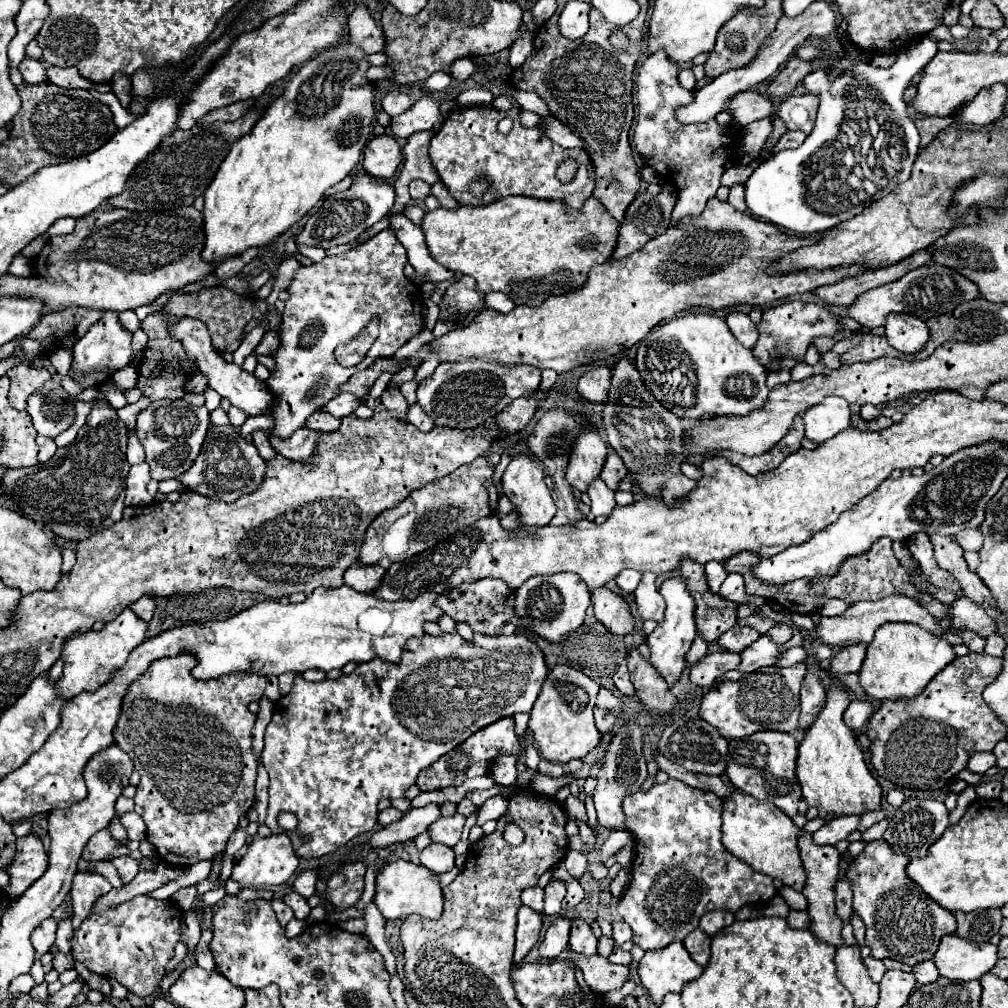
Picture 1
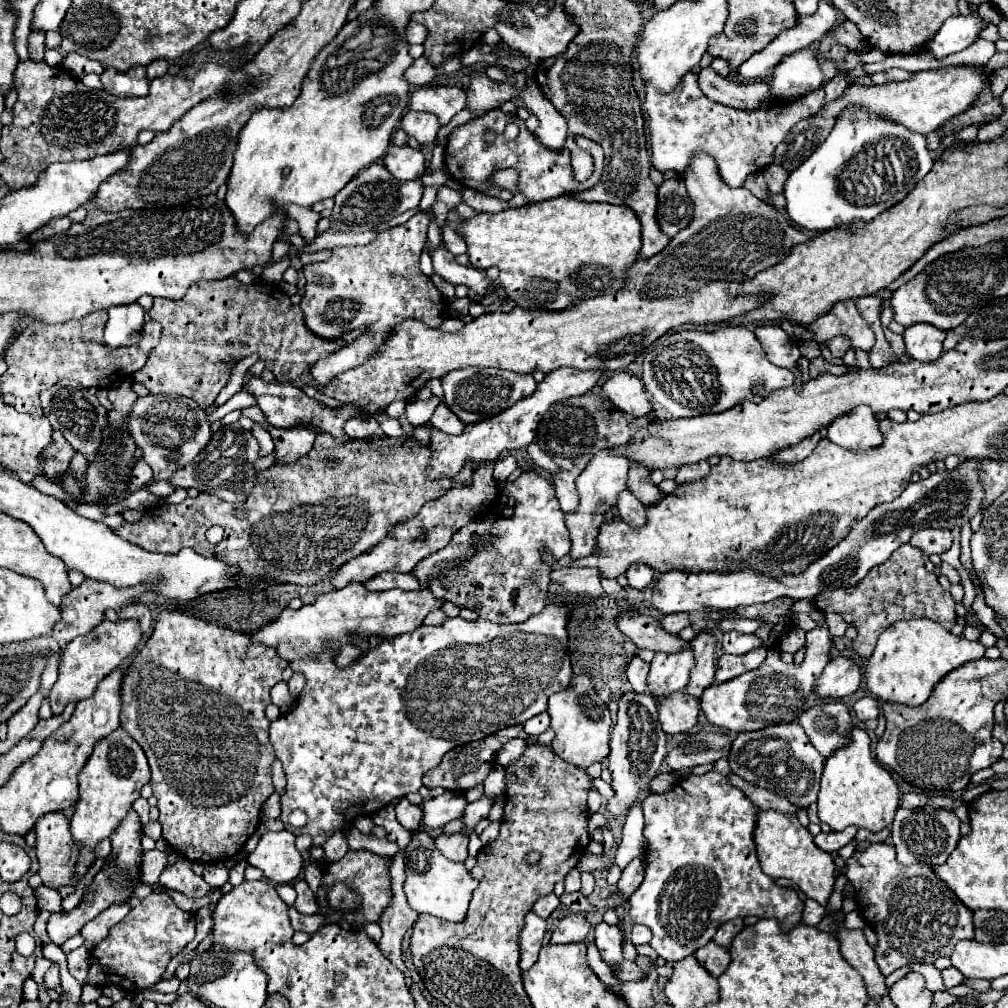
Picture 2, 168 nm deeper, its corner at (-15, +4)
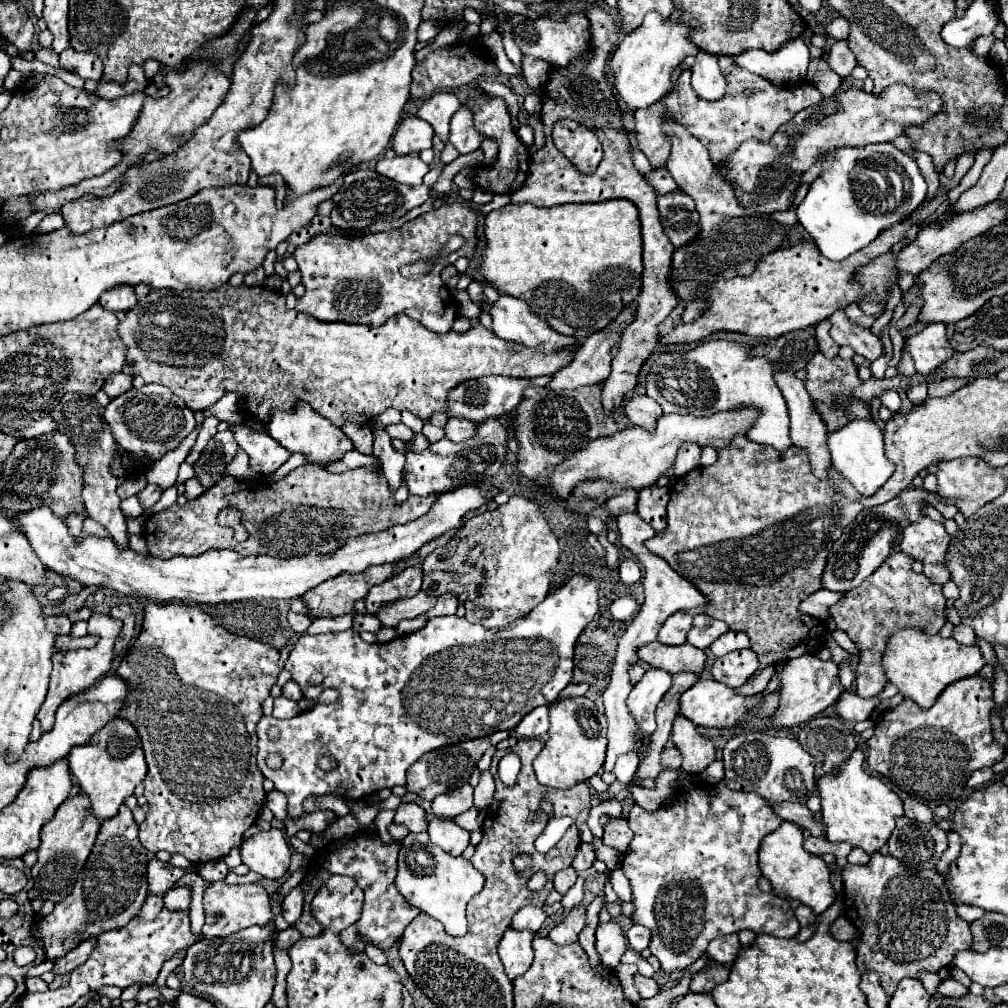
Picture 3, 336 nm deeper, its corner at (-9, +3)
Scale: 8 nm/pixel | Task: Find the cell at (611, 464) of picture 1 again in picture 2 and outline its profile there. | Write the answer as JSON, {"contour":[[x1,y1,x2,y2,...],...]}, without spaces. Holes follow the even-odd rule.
{"contour":[[631,465,629,467,629,479,627,479,627,489,631,493,637,495,637,499,641,499,641,503,647,507,647,505,653,505,659,501,659,497,663,497,663,493,659,491,657,485,653,485,649,481,649,469,641,467,641,465]]}

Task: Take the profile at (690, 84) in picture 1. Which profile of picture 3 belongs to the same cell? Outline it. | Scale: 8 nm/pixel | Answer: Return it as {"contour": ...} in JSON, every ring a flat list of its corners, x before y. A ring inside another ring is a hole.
{"contour":[[699,52,697,62,693,64,693,90,697,92,699,98,705,100,719,100,725,96,725,76,719,70,717,56,709,52]]}

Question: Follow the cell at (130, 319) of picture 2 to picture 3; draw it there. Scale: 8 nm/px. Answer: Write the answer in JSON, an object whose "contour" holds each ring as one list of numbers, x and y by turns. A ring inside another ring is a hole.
{"contour":[[113,288,113,292,105,292,105,296,101,296,99,304,111,312,127,312,135,306,137,298,135,298,135,290,133,288]]}

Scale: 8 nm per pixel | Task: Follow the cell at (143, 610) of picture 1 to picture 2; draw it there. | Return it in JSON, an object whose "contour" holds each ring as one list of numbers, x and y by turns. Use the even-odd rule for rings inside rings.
{"contour":[[143,603,129,605,129,607,125,607,125,609,117,611,117,613,119,613,119,617,123,617,123,619,139,619,139,623,141,623,141,631,143,631,143,633,151,631,151,627,153,627,151,609,149,609,147,605,143,605]]}

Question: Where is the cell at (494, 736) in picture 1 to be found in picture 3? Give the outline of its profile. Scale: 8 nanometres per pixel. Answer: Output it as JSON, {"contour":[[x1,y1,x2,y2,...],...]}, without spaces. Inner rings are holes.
{"contour":[[495,732,495,734,487,736,487,738,459,742,459,744,451,744,451,746,443,746,443,748,437,748,433,752,427,752,427,756,421,756,421,760,417,760,409,768,409,772,407,772,407,790,415,792,419,798,431,802,439,794,445,794,445,792,461,788,463,784,469,782,469,774,473,772,477,760,483,756,483,752,489,746,499,744,507,736,509,736,509,732]]}

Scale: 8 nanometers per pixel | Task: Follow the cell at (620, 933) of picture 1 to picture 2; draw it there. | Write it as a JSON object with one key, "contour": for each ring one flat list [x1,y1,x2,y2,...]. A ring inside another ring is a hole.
{"contour":[[633,925,631,929,631,941,633,945,641,945,641,943,649,943,651,941,651,929,645,925]]}

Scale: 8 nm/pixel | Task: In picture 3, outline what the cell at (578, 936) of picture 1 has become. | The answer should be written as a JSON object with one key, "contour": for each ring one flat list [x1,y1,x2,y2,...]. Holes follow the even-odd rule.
{"contour":[[617,922,599,924,597,928,597,952,601,954,601,964,617,968,621,956,627,952,627,936]]}

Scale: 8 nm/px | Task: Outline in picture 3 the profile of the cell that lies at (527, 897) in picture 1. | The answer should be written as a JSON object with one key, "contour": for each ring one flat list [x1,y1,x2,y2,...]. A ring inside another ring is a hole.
{"contour":[[525,906,521,908,513,920,511,920,511,928,515,930,531,930,531,932,537,932,545,922,545,914,541,908,537,906]]}

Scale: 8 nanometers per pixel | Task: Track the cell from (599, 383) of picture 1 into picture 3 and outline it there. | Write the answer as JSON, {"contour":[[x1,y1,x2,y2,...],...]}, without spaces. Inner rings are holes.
{"contour":[[635,396,625,404,625,416,641,428,649,428,649,432,653,432,653,424,657,424,657,420,663,416,661,406,651,400,649,396]]}

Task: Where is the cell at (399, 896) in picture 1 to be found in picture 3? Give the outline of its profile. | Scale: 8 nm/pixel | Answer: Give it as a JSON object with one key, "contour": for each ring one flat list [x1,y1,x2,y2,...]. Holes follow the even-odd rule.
{"contour":[[409,832,407,838,401,842,399,852,399,872,397,872,397,890,401,896,421,912,439,920,449,936,465,936,467,932,467,918,465,906,467,902,481,892,485,884,485,876,473,868,469,860,463,856,453,858,445,850,437,848,427,832]]}

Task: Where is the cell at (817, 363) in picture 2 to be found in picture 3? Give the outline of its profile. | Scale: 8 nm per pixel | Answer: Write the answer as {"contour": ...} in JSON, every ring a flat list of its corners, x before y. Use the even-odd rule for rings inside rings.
{"contour":[[817,352,809,364,807,364,807,392,811,394,811,398,815,400,815,406,819,410,821,420,825,422,829,432,835,432,837,428,843,428,843,424,849,424,849,420,869,420,871,418,871,410,869,404,865,404,863,400,857,398,835,398,839,392,849,392,855,388,855,384,861,384,859,376,857,376,857,366,853,364,853,360,841,360,839,356,835,358,825,358,821,352]]}

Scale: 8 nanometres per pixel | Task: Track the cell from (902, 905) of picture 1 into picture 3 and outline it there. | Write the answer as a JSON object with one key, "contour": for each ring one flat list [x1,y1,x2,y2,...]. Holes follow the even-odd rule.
{"contour":[[873,854,871,862,865,866,847,864,843,870,843,906,845,916,859,930,857,946,857,968,859,972,873,970,879,974,883,990,893,996,897,984,907,978,919,978,919,972,939,972,941,968,951,968,953,956,959,950,971,948,971,930,965,920,955,912,955,904,945,888,945,880,937,870,909,870,897,858]]}

